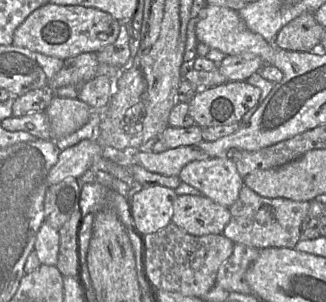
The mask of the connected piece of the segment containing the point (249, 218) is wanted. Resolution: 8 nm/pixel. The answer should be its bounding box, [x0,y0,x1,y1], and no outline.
[223,184,310,249]

